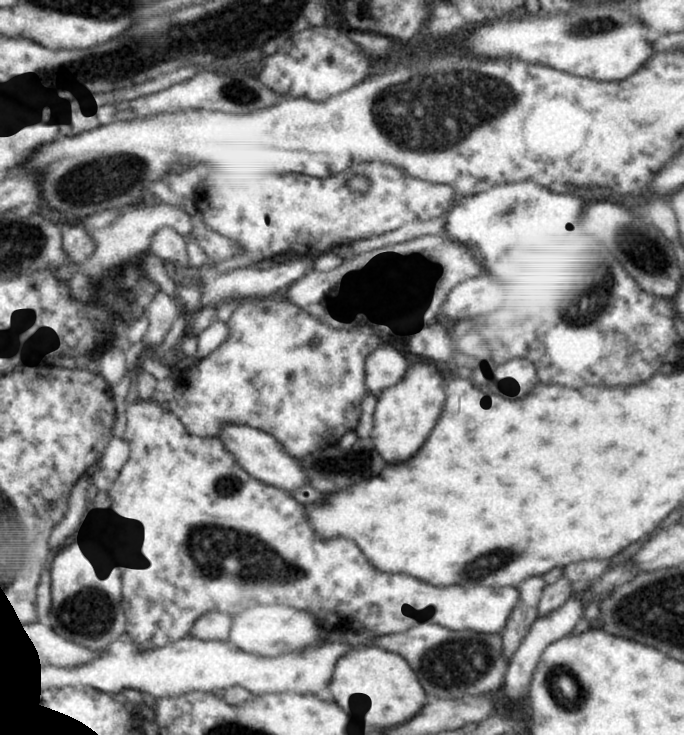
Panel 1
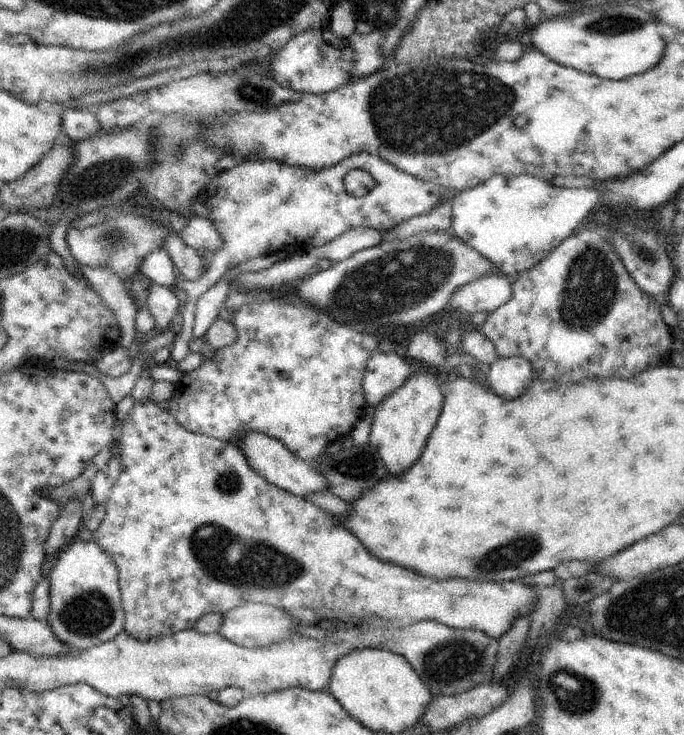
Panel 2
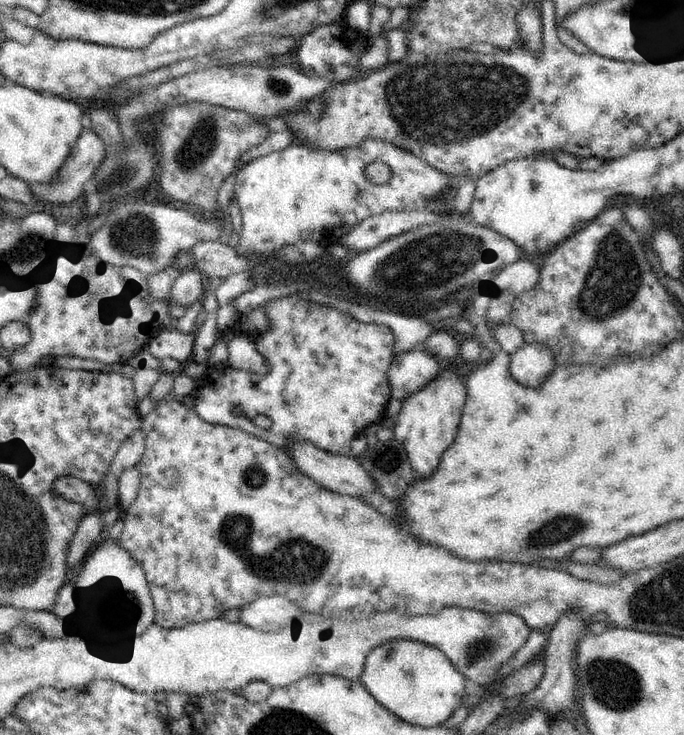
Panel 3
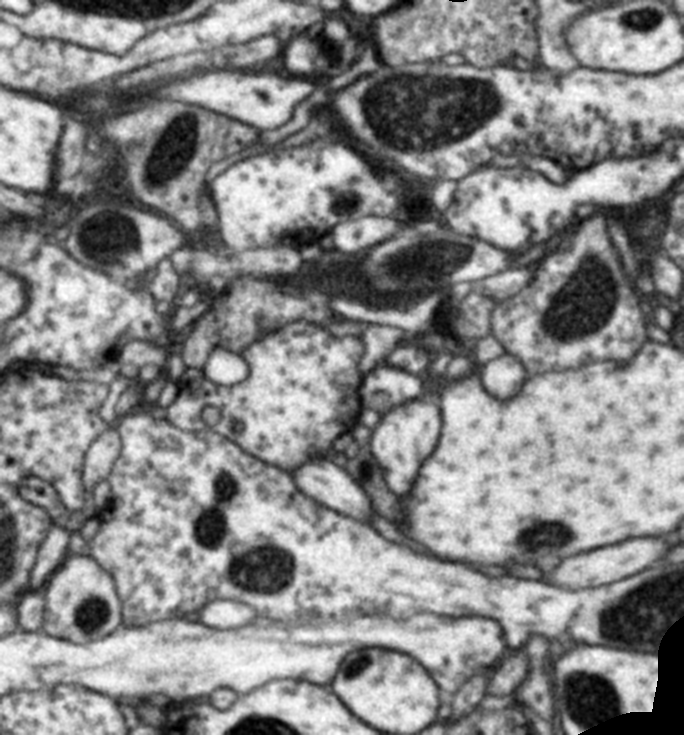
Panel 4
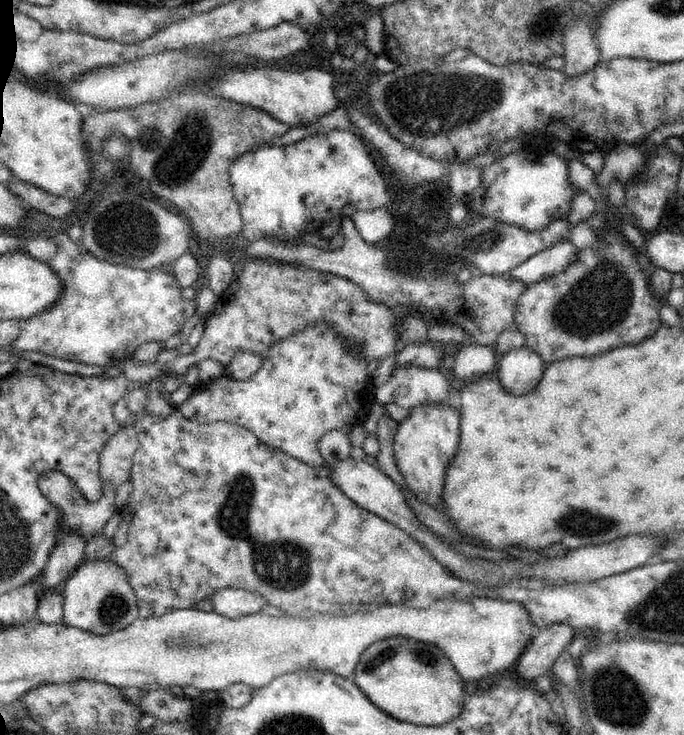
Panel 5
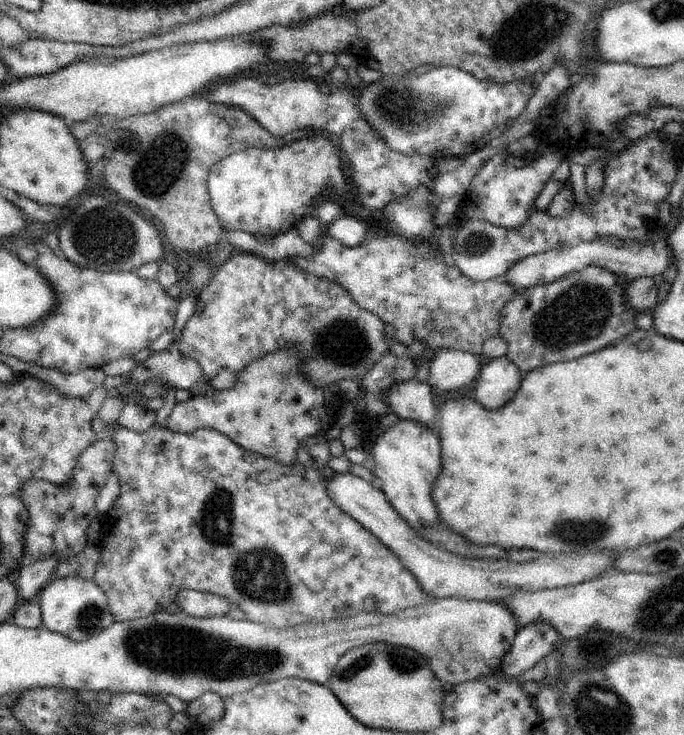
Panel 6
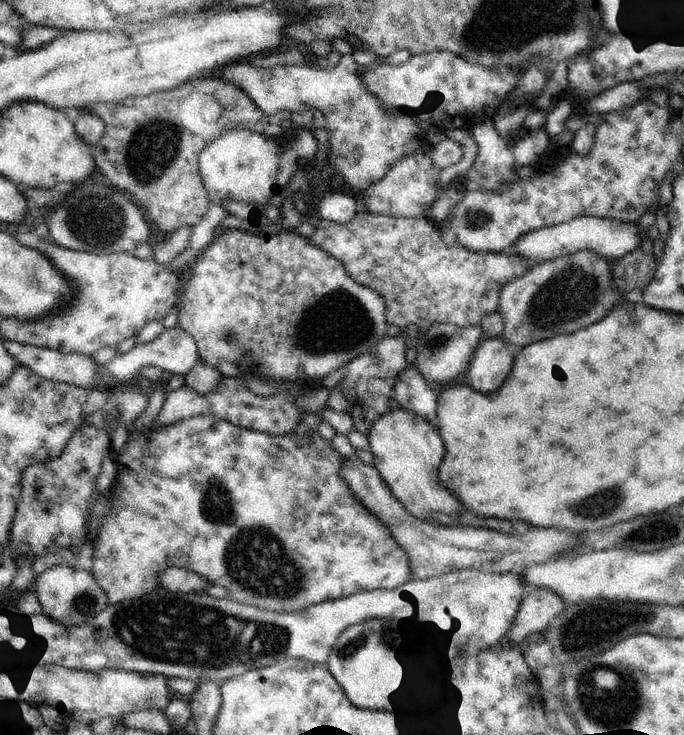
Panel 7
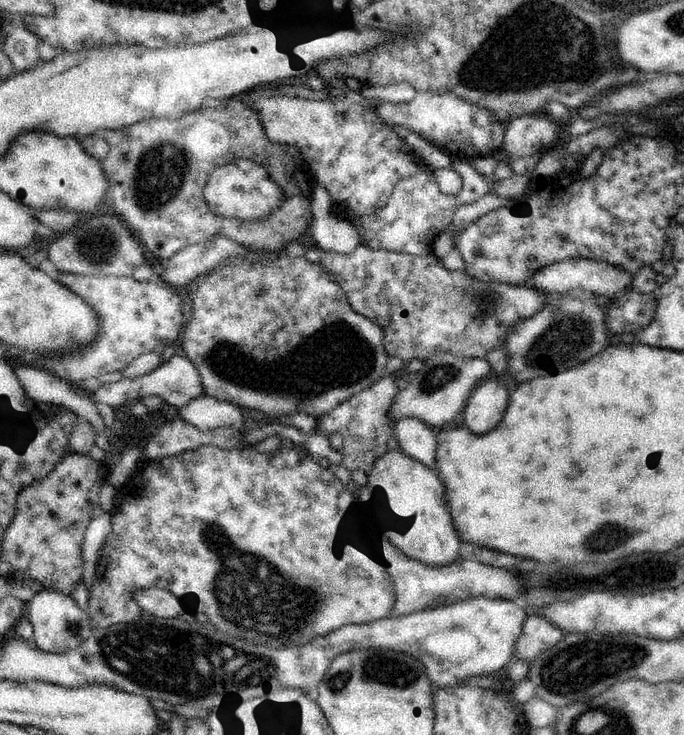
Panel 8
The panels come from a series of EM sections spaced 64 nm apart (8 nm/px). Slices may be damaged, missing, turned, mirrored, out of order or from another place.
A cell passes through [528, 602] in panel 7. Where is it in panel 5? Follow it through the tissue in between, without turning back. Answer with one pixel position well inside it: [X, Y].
[537, 659]

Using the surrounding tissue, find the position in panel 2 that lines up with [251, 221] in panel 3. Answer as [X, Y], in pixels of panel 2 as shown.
[229, 227]

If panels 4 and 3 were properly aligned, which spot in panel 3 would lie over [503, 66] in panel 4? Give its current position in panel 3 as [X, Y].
[522, 55]

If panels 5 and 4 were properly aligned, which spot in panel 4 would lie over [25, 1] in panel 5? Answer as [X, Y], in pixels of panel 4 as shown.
[7, 7]

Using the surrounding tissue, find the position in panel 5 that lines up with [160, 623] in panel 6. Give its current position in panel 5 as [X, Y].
[181, 616]

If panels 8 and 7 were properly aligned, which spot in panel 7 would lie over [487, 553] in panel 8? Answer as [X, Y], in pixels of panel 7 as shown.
[494, 516]

